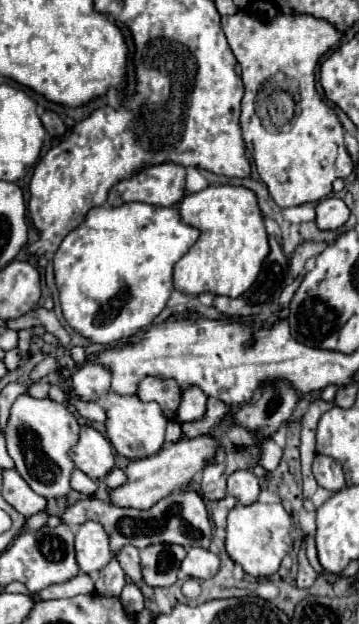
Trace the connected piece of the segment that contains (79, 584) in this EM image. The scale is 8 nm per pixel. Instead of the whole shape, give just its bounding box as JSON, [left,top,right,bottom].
[33,574,95,602]

